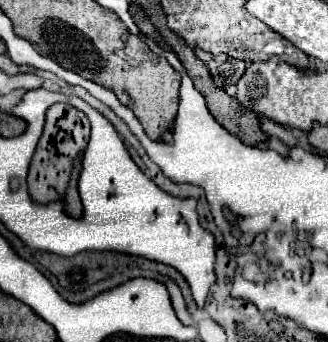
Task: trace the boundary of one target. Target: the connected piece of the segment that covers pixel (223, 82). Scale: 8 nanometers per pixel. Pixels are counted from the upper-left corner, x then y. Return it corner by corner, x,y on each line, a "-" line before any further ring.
196,50
196,56
208,66
218,88
236,84
244,74
244,60
232,60
230,56
212,56
204,50

